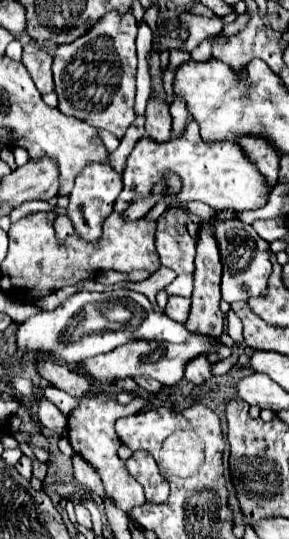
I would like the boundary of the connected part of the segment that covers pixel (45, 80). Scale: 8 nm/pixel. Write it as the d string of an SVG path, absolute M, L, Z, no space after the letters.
M28 43L24 45L24 55L22 55L22 63L26 65L32 81L36 83L40 93L50 93L54 89L54 81L52 81L52 57L40 49L36 43Z

